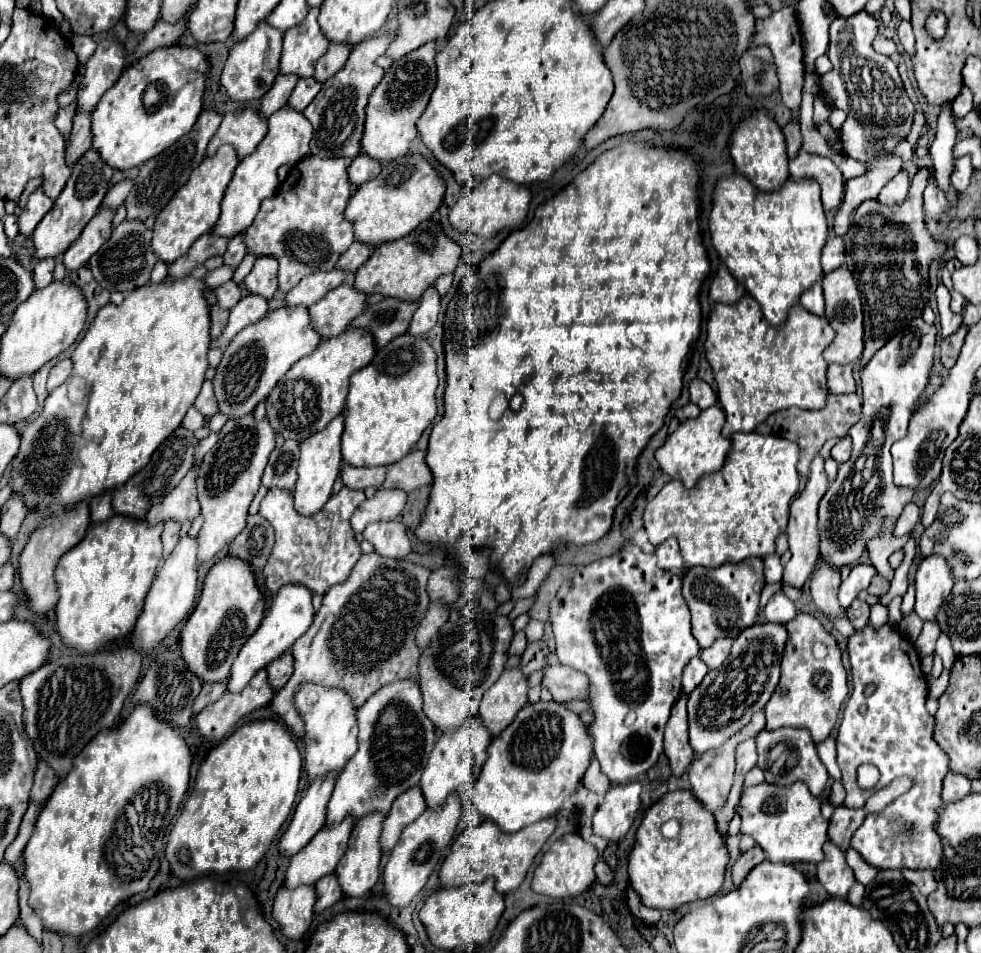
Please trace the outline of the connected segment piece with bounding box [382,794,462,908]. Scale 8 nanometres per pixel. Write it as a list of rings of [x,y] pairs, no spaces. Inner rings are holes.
[[[450,794],[446,806],[442,806],[440,810],[432,810],[428,808],[418,820],[414,820],[412,824],[408,824],[402,834],[400,840],[396,844],[396,848],[392,850],[386,866],[384,866],[384,894],[386,900],[390,902],[390,906],[394,908],[404,908],[412,902],[412,898],[424,888],[424,884],[428,882],[428,876],[432,874],[434,866],[438,864],[442,850],[450,844],[456,824],[460,820],[460,812],[462,812],[462,802],[458,798],[458,794]]]

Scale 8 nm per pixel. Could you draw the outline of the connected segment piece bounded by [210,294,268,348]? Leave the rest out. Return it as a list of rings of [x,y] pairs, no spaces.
[[[244,296],[232,310],[230,310],[230,318],[228,324],[224,328],[224,332],[220,334],[220,338],[212,340],[210,348],[218,348],[218,346],[226,346],[240,330],[244,330],[246,326],[258,322],[260,318],[264,318],[268,312],[268,302],[262,296]]]

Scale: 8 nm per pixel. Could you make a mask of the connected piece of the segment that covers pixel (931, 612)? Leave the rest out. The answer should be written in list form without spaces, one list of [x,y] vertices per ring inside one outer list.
[[[926,556],[916,570],[916,614],[922,620],[936,620],[936,612],[954,586],[952,568],[944,556]]]

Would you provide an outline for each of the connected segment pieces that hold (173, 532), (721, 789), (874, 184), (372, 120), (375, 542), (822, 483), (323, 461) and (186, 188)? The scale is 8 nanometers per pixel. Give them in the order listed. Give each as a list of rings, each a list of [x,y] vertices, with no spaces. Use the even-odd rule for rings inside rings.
[[[168,522],[168,526],[164,528],[162,532],[162,544],[164,544],[164,558],[174,550],[176,542],[178,542],[178,532],[180,532],[180,526],[176,522]]]
[[[760,710],[752,716],[748,728],[744,728],[742,732],[736,732],[726,744],[710,750],[710,752],[704,752],[704,754],[698,754],[698,758],[692,762],[690,766],[690,786],[692,786],[692,794],[706,806],[710,808],[712,812],[718,810],[724,802],[726,802],[726,796],[732,788],[732,780],[734,780],[734,768],[736,768],[736,762],[734,762],[734,754],[736,754],[736,746],[748,738],[754,738],[758,736],[766,726],[766,717],[764,710]]]
[[[858,12],[850,18],[836,18],[830,28],[830,46],[828,58],[834,64],[828,74],[820,78],[820,90],[830,106],[836,106],[848,114],[846,122],[840,128],[840,136],[844,142],[844,152],[854,160],[874,164],[882,158],[890,158],[890,170],[868,170],[862,178],[852,178],[846,182],[844,200],[834,216],[834,232],[836,236],[844,236],[850,228],[850,214],[868,198],[876,198],[880,188],[900,172],[902,158],[894,154],[898,142],[906,140],[914,122],[914,106],[904,90],[896,64],[890,56],[878,54],[872,48],[872,40],[878,34],[878,22],[868,12]],[[862,126],[874,128],[876,136],[862,136]]]
[[[424,44],[414,52],[402,56],[402,60],[392,62],[392,66],[384,72],[384,78],[370,94],[366,104],[366,120],[364,120],[364,134],[360,144],[360,154],[370,156],[382,164],[404,156],[412,142],[418,138],[416,120],[422,116],[424,108],[428,106],[430,94],[436,86],[436,44]]]
[[[392,520],[392,522],[374,522],[368,524],[366,530],[362,532],[364,540],[368,540],[374,550],[380,556],[386,558],[400,558],[412,552],[410,540],[406,536],[406,528],[404,524]]]
[[[816,456],[812,466],[810,466],[810,478],[806,482],[804,492],[790,504],[790,522],[788,522],[788,544],[790,544],[790,552],[792,558],[790,562],[784,566],[784,580],[794,586],[794,588],[804,588],[806,580],[810,578],[810,574],[814,572],[816,560],[820,558],[818,552],[818,504],[824,496],[824,492],[828,490],[828,480],[826,480],[826,472],[824,472],[824,460],[822,456]]]
[[[336,416],[322,432],[316,432],[314,436],[306,438],[300,444],[300,460],[298,460],[298,482],[294,490],[294,508],[298,514],[310,516],[316,514],[330,498],[334,480],[340,472],[342,456],[340,456],[340,436],[344,430],[344,416]]]
[[[222,146],[216,156],[204,158],[204,162],[190,174],[190,180],[174,194],[170,204],[158,214],[154,222],[154,236],[152,236],[152,252],[164,260],[166,264],[174,262],[182,254],[188,252],[188,248],[194,244],[194,240],[206,232],[210,232],[220,216],[220,202],[224,198],[224,190],[232,180],[234,168],[238,164],[236,152],[232,146]]]

